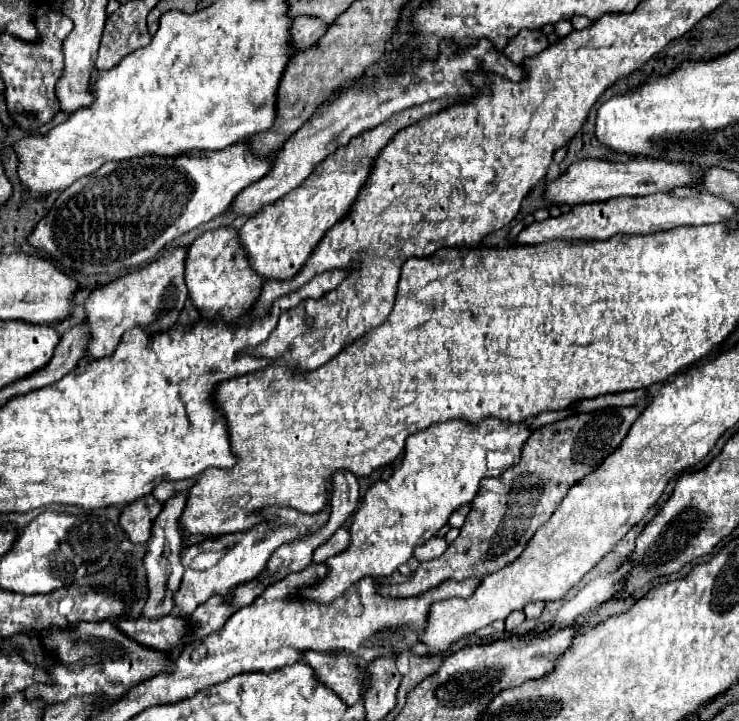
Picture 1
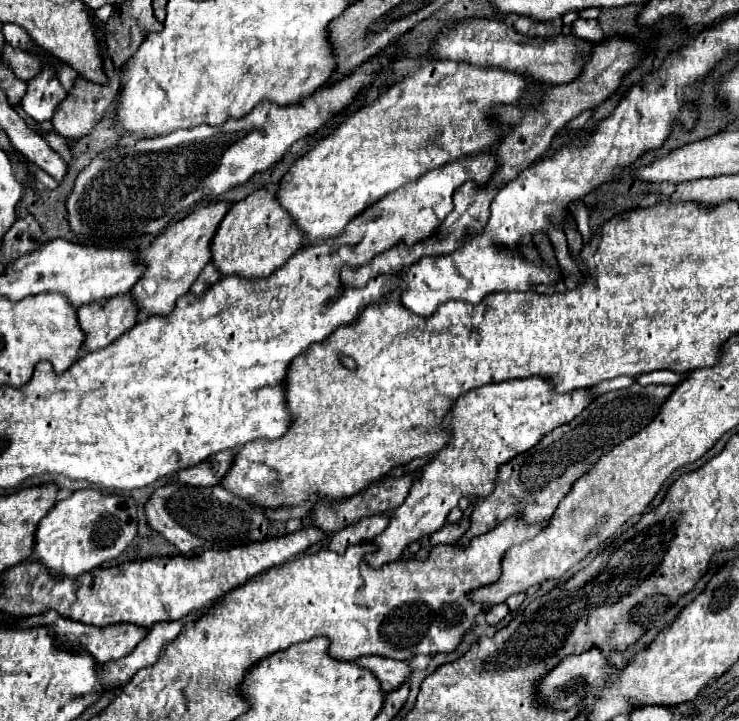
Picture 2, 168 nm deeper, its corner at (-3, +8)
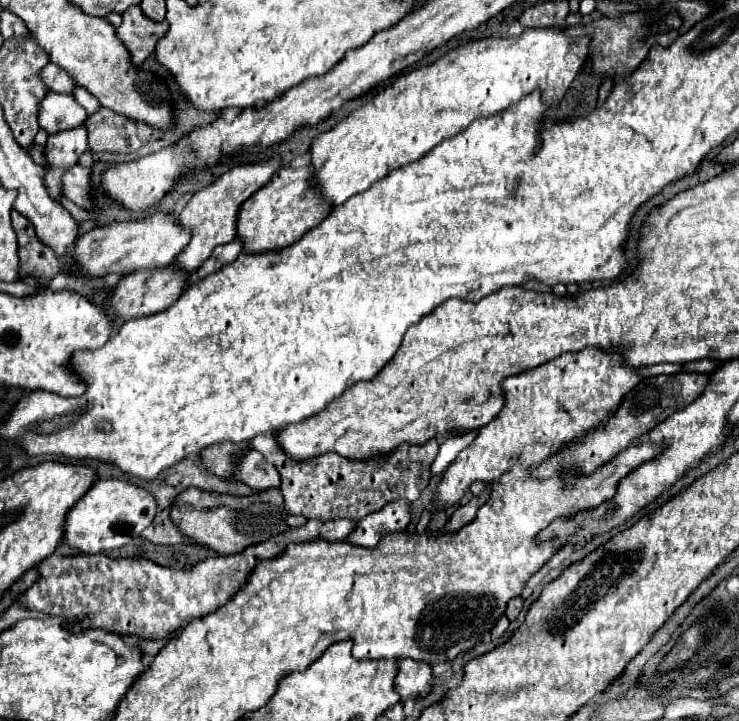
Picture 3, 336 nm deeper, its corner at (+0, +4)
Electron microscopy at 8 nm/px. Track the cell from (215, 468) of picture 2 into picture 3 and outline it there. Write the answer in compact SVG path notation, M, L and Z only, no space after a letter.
M257 450L247 452L239 466L237 466L237 478L251 486L253 490L269 490L279 488L279 472L277 468L265 460L265 456Z

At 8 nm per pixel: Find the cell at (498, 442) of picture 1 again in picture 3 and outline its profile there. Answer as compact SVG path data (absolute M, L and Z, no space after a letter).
M583 348L579 352L567 352L551 362L541 364L539 368L531 368L527 372L521 372L519 376L509 376L507 380L503 380L503 394L505 394L503 410L499 412L499 416L491 420L491 424L479 430L479 436L473 440L473 444L461 450L459 456L443 472L443 480L433 496L435 500L433 512L457 504L463 496L463 490L469 488L475 480L481 482L497 480L503 472L509 470L513 458L521 458L525 466L539 466L543 460L553 456L565 442L567 444L579 442L587 432L603 428L605 422L619 408L623 396L627 396L627 392L631 392L631 388L635 388L635 384L639 384L641 380L643 380L641 372L637 368L627 368L623 360L619 360L619 352L615 352L615 348L607 352L599 352L599 348Z

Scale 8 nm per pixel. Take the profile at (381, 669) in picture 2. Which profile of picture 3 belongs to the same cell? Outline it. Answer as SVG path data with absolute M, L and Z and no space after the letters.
M405 658L399 662L399 672L395 678L395 690L401 696L401 700L415 700L423 698L431 692L433 684L433 670L427 662L417 662L411 658Z

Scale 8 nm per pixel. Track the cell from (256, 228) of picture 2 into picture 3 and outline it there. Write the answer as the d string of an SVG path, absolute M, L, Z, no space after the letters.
M311 164L303 168L281 168L269 184L257 190L239 212L237 238L243 240L245 252L265 252L275 248L285 248L297 242L307 230L321 224L331 208L323 208L311 192L307 192L307 176L311 176Z

